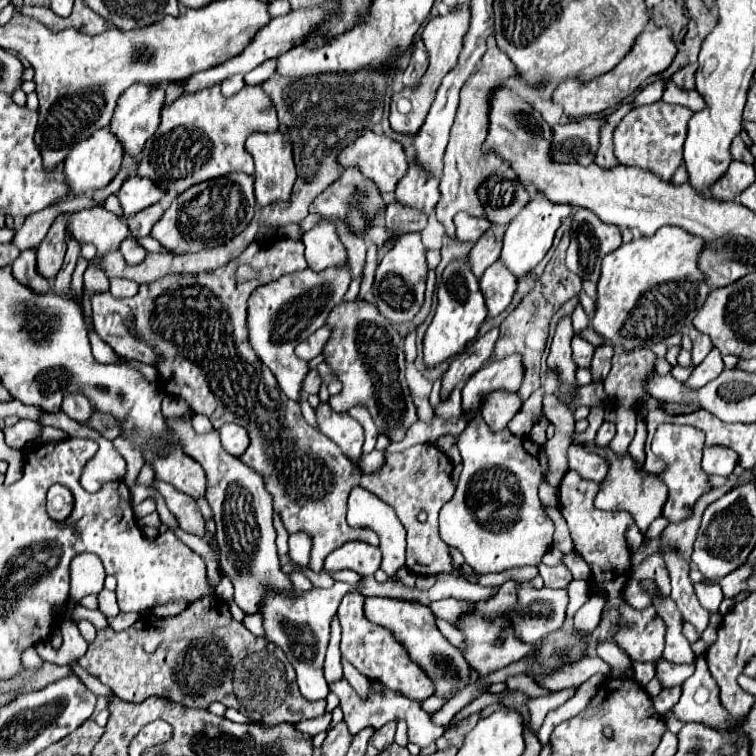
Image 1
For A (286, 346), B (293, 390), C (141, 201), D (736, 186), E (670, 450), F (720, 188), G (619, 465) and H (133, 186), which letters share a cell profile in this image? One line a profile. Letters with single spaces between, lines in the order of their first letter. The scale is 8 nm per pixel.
A B
C H
D F
E
G

